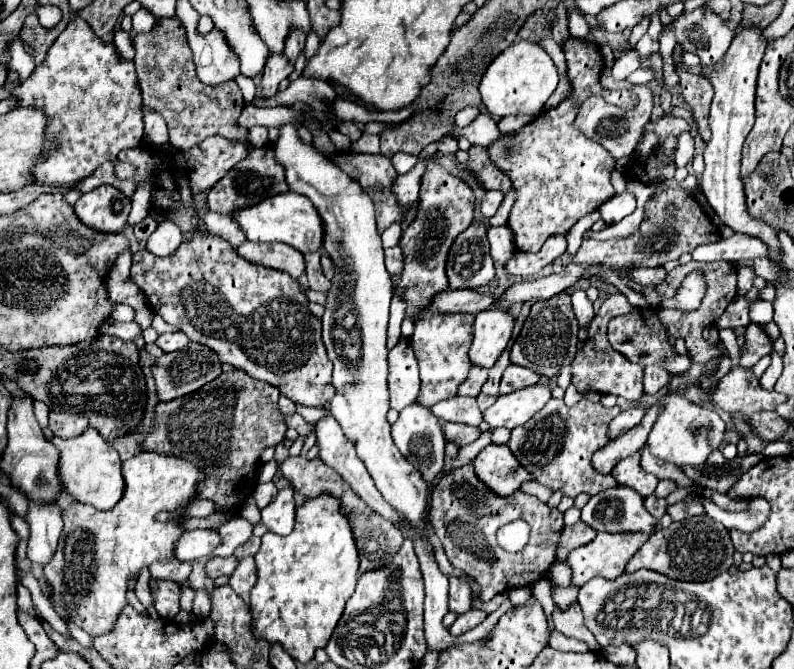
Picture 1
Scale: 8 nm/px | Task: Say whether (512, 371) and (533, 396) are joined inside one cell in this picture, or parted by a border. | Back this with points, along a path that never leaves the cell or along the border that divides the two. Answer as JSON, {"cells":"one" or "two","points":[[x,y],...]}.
{"cells":"two","points":[[500,395],[510,394],[511,392],[516,392],[517,390],[528,388],[529,386],[534,386],[535,384],[539,383]]}

